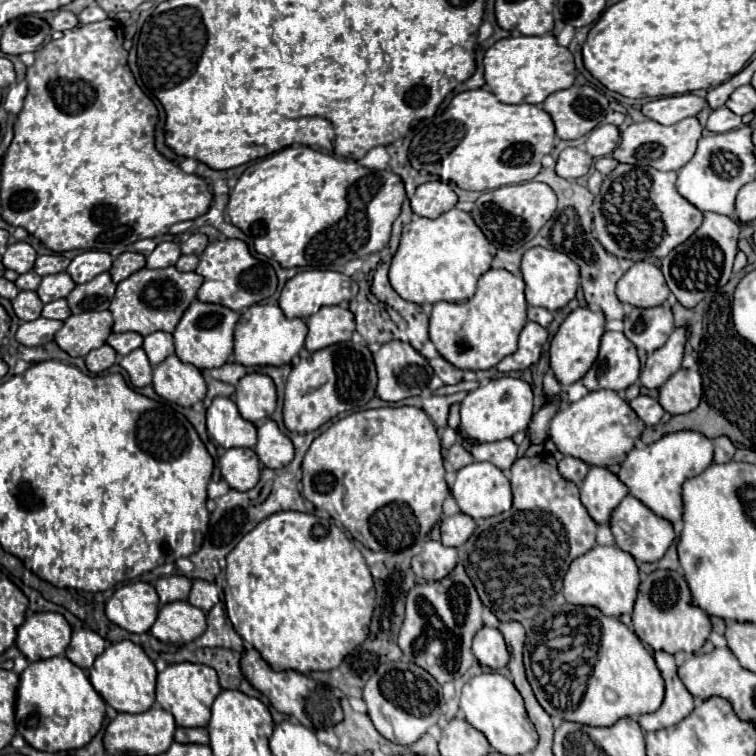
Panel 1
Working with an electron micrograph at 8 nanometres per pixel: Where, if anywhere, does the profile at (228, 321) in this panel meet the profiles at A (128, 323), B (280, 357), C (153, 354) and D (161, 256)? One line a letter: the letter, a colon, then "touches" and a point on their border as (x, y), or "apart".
A: touches (183, 314)
B: touches (233, 336)
C: touches (173, 343)
D: apart

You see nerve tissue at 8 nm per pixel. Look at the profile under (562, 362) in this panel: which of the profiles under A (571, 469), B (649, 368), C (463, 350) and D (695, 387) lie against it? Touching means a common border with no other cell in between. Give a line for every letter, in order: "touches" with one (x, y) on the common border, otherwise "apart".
A: apart
B: apart
C: apart
D: apart

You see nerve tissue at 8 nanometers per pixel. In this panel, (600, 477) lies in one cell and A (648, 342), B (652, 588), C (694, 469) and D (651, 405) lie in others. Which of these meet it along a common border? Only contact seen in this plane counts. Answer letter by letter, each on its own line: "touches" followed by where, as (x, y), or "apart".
A: apart
B: apart
C: touches (623, 483)
D: apart

